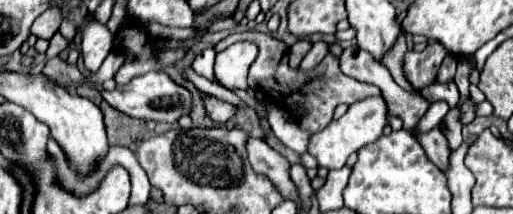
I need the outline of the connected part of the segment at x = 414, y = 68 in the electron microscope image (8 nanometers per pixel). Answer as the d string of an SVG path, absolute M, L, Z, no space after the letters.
M440 43L428 45L426 51L422 53L408 51L404 57L404 73L406 73L406 79L412 83L412 87L420 91L428 83L434 83L438 67L446 55L448 51Z

